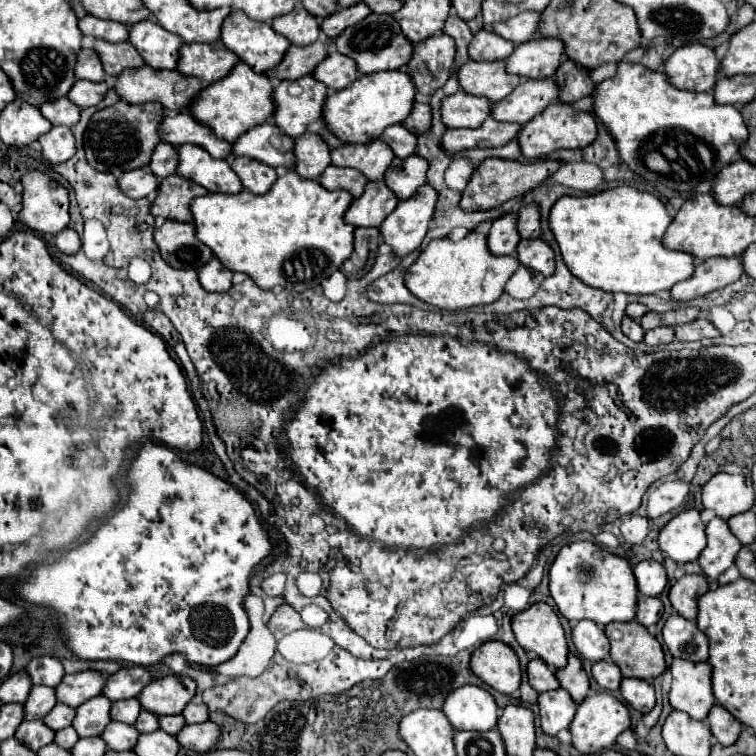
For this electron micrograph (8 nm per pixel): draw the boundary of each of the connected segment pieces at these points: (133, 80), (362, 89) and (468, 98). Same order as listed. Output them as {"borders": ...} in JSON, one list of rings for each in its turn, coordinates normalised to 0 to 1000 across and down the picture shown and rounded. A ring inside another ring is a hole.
{"borders":[[[[187,87],[187,90],[168,90],[163,98],[152,103],[149,119],[157,124],[160,132],[171,138],[192,138],[192,135],[210,135],[218,143],[226,146],[242,146],[250,140],[250,135],[258,130],[258,124],[266,119],[266,108],[258,101],[239,101],[234,93],[208,93],[200,87]],[[239,103],[245,106],[245,119],[239,122]]],[[[517,93],[483,98],[451,122],[435,122],[427,146],[427,161],[451,188],[485,190],[488,185],[501,183],[512,167],[530,164],[546,143],[546,130],[549,114],[538,95]]],[[[612,119],[586,130],[583,156],[591,169],[628,169],[649,151],[644,130],[615,124]]]]}

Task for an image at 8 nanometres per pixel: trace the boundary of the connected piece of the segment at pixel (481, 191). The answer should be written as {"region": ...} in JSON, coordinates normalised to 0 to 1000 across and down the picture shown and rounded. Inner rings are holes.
{"region":[[[644,209],[631,220],[626,233],[620,235],[607,272],[618,280],[657,275],[657,272],[668,270],[671,265],[676,265],[681,259],[692,259],[702,249],[713,246],[737,222],[739,222],[739,214],[731,214],[731,212],[713,212],[705,217],[689,217],[689,214],[679,214],[679,212],[665,212],[665,209]]]}

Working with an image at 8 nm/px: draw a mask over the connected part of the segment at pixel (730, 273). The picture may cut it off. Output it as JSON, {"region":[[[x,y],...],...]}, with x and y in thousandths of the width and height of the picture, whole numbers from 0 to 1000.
{"region":[[[980,339],[970,341],[938,341],[919,352],[919,360],[914,368],[893,376],[885,389],[893,399],[909,399],[925,392],[933,392],[938,386],[946,386],[972,370],[978,370],[983,362]]]}

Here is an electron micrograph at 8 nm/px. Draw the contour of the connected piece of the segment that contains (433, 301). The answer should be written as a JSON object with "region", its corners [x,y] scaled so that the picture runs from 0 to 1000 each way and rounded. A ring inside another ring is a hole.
{"region":[[[620,307],[607,320],[594,315],[570,317],[570,323],[541,352],[541,360],[536,362],[536,378],[544,384],[544,389],[570,405],[583,410],[612,410],[660,397],[684,352],[687,347],[679,339],[649,339],[642,310]]]}

